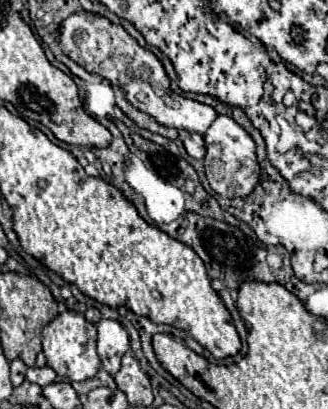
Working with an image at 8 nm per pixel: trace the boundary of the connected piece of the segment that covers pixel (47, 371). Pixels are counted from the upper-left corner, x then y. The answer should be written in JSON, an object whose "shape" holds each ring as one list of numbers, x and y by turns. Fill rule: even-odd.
{"shape":[[45,366,45,368,35,368,35,374,37,374,37,384,41,384,41,386,47,386,47,384,51,384,53,380,55,380,55,372,49,368,49,366]]}

